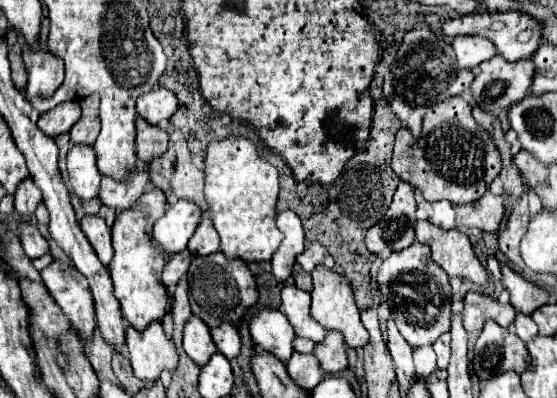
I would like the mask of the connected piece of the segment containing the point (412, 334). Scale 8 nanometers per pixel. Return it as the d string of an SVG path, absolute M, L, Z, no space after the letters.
M415 241L407 249L391 253L379 269L377 283L381 293L389 297L389 307L395 315L397 329L407 343L411 343L411 347L433 345L439 335L449 331L451 287L447 273L431 259L429 245Z

